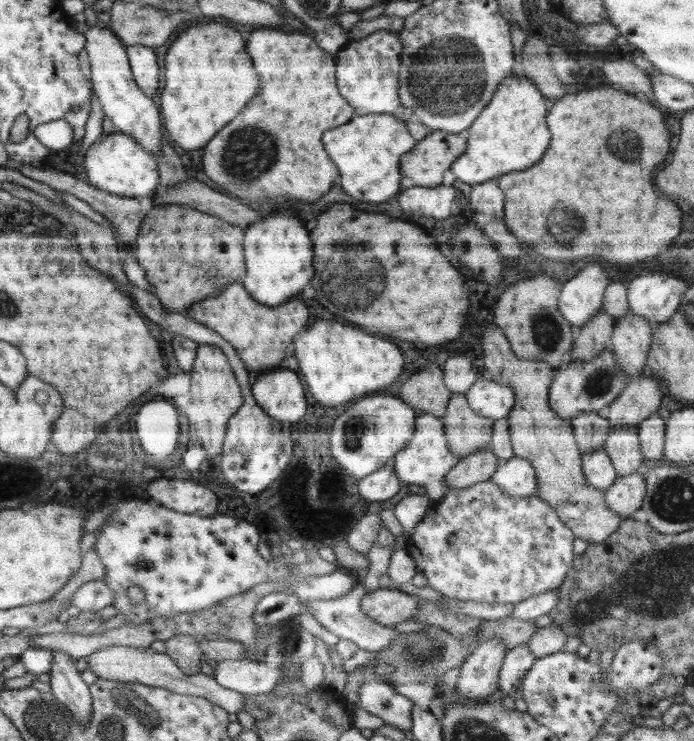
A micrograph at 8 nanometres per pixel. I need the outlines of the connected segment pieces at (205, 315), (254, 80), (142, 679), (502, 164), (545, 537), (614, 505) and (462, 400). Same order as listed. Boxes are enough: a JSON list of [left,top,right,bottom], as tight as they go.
[[184,280,310,373],[160,22,260,150],[86,646,244,713],[450,71,550,187],[406,479,574,605],[604,472,646,519],[440,393,494,458]]

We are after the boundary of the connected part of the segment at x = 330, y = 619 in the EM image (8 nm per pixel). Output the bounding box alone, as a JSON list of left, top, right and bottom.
[304,583,404,651]

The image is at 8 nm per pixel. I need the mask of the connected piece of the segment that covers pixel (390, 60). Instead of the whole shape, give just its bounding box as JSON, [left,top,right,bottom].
[334,30,402,115]

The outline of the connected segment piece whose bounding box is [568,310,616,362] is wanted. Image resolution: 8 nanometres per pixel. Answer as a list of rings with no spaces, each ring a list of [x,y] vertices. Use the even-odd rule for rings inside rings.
[[[600,310],[587,324],[580,326],[568,354],[571,362],[576,362],[576,360],[588,362],[596,358],[602,350],[609,348],[609,338],[616,324],[611,318],[608,312]]]

